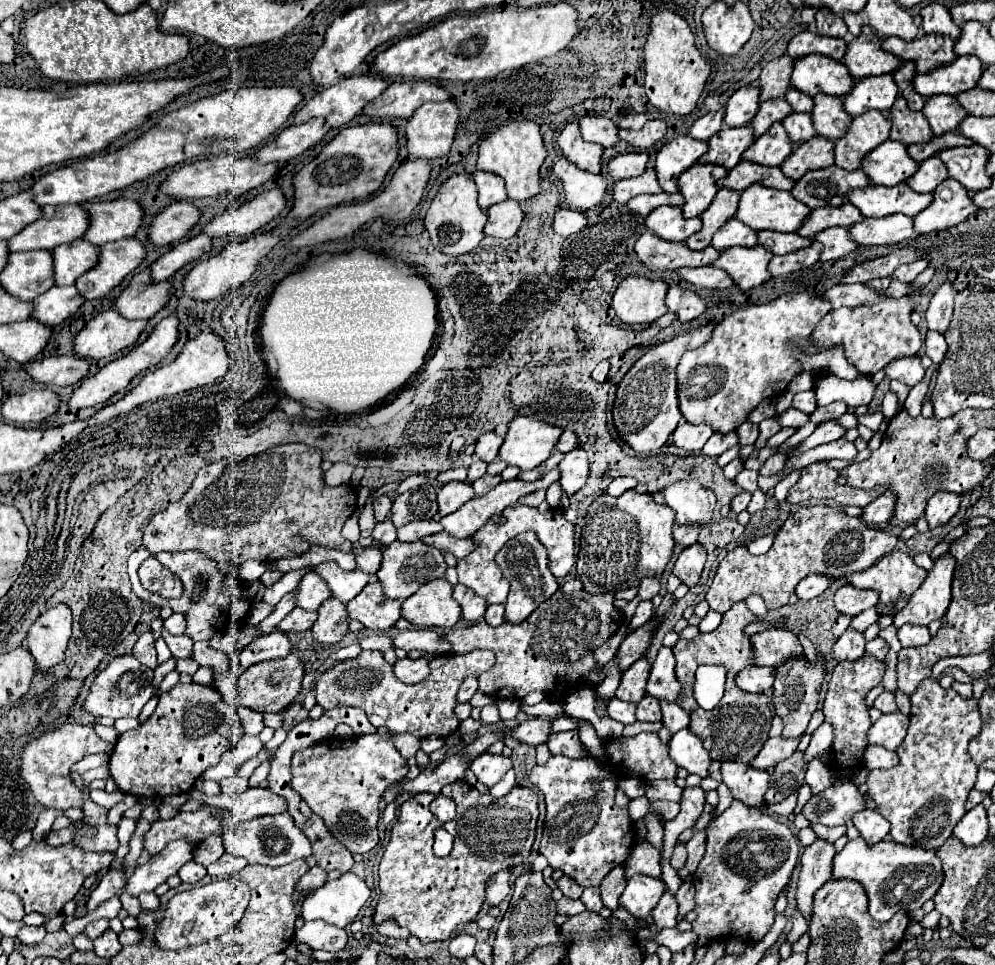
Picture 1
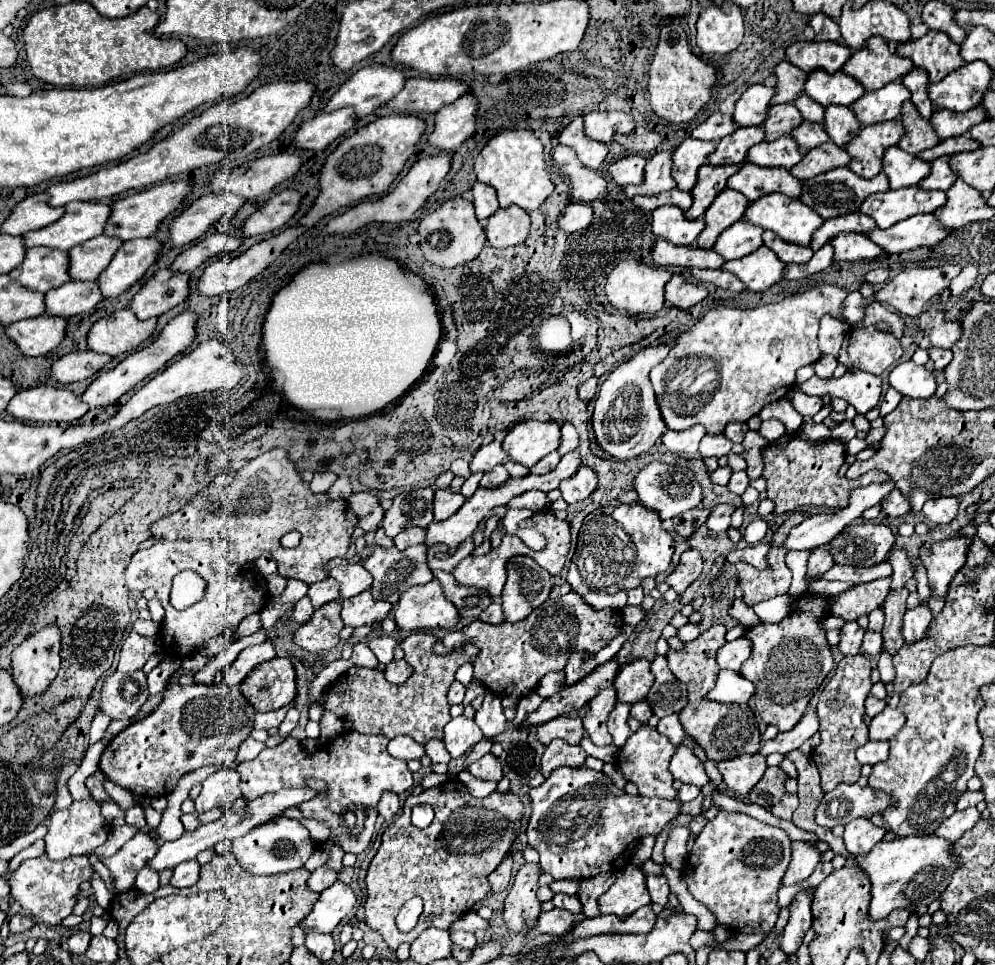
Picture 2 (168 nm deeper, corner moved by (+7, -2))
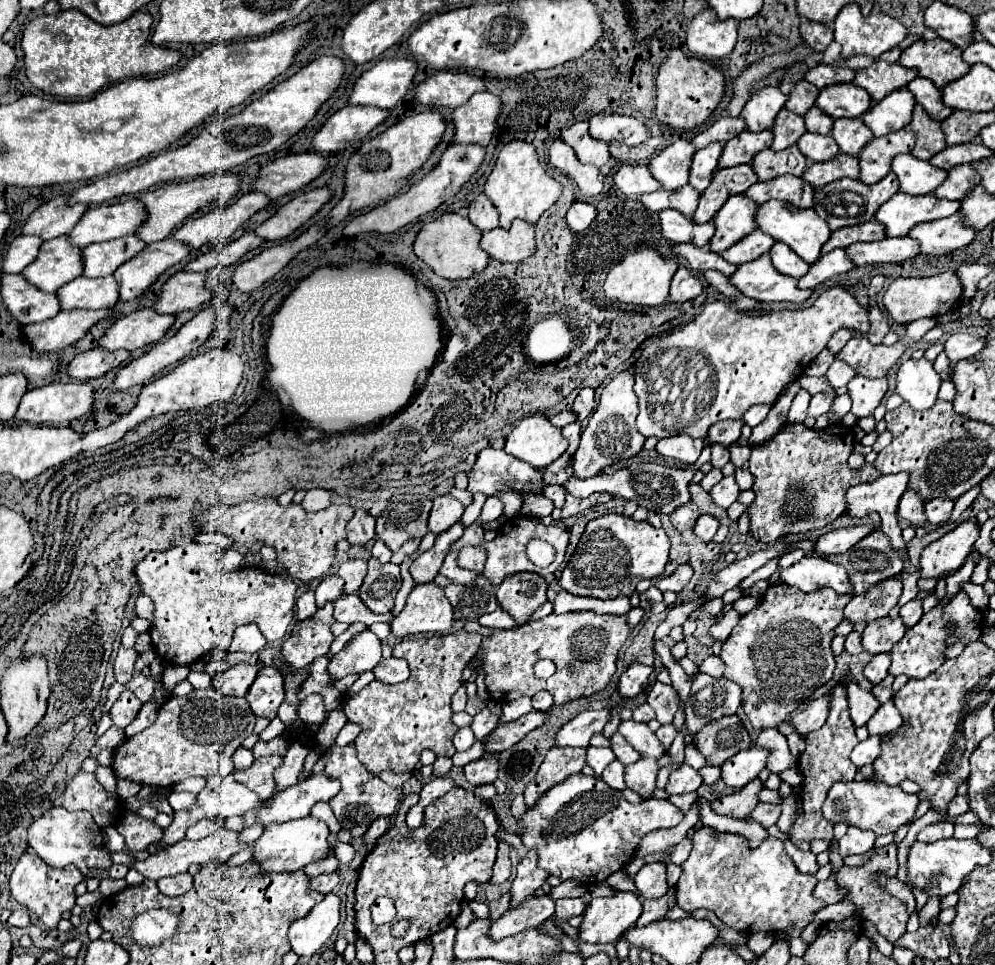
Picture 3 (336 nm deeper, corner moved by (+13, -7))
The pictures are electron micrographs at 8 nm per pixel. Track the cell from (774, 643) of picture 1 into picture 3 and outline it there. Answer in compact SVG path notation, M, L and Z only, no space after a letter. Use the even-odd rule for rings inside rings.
M710 655L702 661L700 665L700 671L706 673L706 675L712 675L712 677L722 677L722 671L724 671L724 665L722 665L722 659L716 657L716 655Z

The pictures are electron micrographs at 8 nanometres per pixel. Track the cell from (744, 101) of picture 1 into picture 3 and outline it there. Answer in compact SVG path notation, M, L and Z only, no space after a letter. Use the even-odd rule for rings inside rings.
M762 87L752 93L750 101L742 109L742 119L748 125L748 131L764 131L774 127L776 115L786 103L786 95L778 87Z

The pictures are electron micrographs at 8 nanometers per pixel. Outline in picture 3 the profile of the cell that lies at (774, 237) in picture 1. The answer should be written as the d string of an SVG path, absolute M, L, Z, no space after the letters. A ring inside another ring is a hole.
M776 243L772 249L770 249L770 257L772 257L772 263L774 267L782 273L782 275L788 275L788 277L802 277L808 273L810 265L804 263L788 245L784 243Z

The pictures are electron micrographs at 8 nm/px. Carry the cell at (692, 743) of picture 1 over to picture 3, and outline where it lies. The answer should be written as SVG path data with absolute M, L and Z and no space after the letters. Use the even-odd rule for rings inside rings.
M682 765L682 769L676 769L670 773L666 793L692 793L702 785L702 777L696 769L690 765Z

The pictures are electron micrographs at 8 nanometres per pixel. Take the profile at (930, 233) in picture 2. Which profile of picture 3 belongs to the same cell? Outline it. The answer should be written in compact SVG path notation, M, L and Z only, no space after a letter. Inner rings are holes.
M956 213L946 219L916 225L908 233L908 237L918 239L920 249L926 255L946 255L950 251L970 245L974 241L976 233L978 231L970 225L964 225L960 213Z

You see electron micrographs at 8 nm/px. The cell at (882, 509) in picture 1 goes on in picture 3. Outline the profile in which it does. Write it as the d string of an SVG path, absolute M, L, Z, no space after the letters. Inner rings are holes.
M908 489L902 495L902 501L898 505L898 517L908 519L914 527L920 527L926 523L926 515L924 515L924 501L918 495L918 491Z

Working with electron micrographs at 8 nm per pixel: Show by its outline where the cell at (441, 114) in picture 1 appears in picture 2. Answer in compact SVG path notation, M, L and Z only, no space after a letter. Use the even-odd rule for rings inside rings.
M470 94L460 96L452 104L444 104L436 114L434 114L434 132L428 136L428 144L432 148L450 152L456 150L472 132L474 132L474 110L476 110L476 100Z

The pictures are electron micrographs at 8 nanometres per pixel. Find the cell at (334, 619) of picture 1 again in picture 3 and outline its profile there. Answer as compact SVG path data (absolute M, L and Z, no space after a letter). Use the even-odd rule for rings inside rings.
M326 603L314 613L314 617L298 621L292 629L292 635L282 643L280 653L294 669L304 669L316 657L330 651L330 643L334 641L330 631L330 625L334 623L332 607L332 603Z

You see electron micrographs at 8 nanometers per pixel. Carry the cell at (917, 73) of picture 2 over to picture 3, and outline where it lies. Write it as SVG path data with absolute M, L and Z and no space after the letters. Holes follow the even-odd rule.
M916 77L914 81L908 83L908 89L914 93L916 103L920 103L926 109L926 113L930 113L930 117L944 121L946 117L952 115L952 109L946 107L942 101L942 91L930 79Z

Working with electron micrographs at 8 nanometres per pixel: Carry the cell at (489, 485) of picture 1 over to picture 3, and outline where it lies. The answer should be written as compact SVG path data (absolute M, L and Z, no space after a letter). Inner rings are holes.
M502 493L502 501L504 501L504 515L506 517L516 517L522 509L520 497L514 497L514 493Z

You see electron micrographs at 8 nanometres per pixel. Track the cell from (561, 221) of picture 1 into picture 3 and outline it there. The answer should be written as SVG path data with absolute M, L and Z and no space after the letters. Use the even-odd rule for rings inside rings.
M576 201L576 203L570 207L570 211L568 211L568 215L566 215L566 221L568 221L568 227L570 227L572 231L584 231L584 229L588 229L588 225L594 221L594 217L596 217L596 207L594 207L594 205Z

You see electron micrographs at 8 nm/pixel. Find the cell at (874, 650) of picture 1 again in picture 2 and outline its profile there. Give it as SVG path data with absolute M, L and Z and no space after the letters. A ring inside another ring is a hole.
M866 630L864 642L862 642L862 652L870 654L870 656L876 656L876 654L880 654L880 650L882 650L882 634Z

